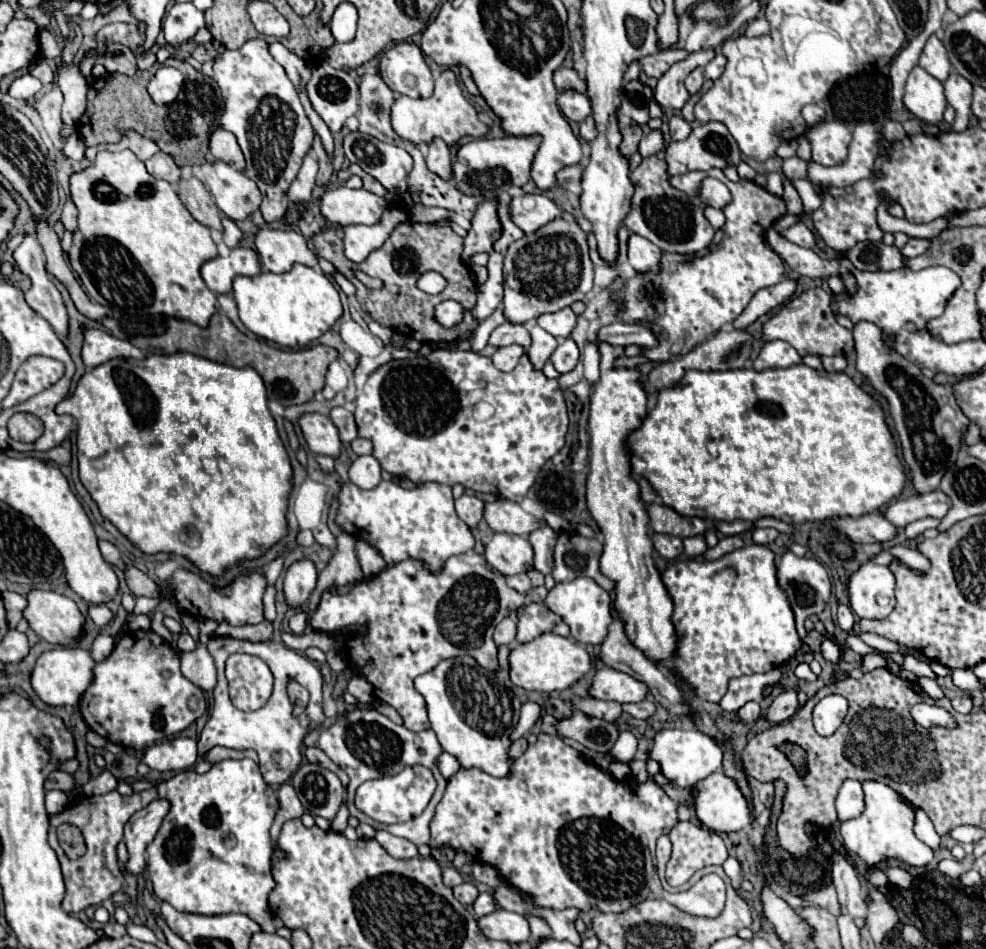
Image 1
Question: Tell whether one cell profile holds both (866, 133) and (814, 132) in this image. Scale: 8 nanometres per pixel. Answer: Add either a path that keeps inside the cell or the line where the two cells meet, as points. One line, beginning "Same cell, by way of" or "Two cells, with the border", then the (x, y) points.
Two cells, with the border (811, 162), (819, 163), (820, 165), (825, 166), (841, 165), (847, 159), (849, 153), (849, 146), (853, 139), (852, 127)

